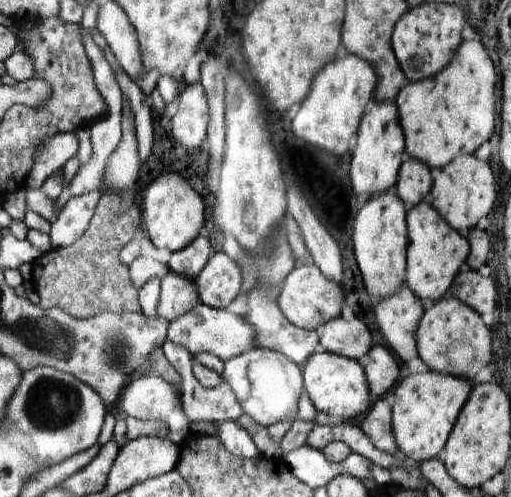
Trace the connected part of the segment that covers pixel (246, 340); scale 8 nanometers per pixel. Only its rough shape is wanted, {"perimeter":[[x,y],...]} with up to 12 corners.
{"perimeter":[[202,302],[166,340],[224,363],[256,346],[244,318]]}

